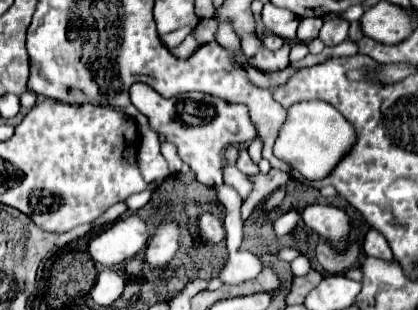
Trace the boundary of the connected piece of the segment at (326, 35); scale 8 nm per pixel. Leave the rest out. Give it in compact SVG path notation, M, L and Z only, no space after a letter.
M328 18L320 30L320 38L326 46L336 46L348 38L350 22L344 18Z

